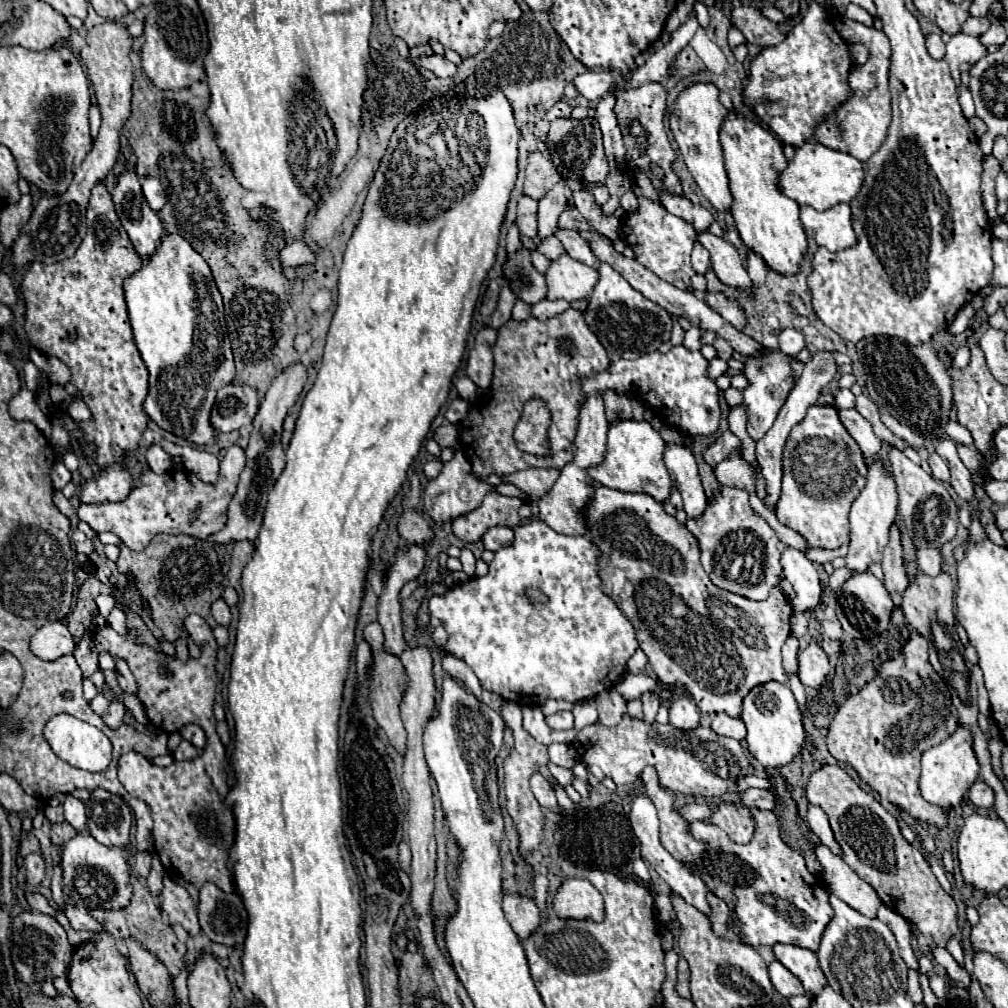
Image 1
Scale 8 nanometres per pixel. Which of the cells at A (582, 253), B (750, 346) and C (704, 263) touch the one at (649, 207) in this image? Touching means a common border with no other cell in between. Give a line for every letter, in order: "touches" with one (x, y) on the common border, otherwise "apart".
A: apart
B: touches (659, 276)
C: touches (690, 258)

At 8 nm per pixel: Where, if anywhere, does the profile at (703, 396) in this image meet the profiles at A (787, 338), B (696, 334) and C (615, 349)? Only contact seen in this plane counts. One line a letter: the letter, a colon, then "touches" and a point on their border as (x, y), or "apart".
A: apart
B: touches (689, 348)
C: touches (635, 357)

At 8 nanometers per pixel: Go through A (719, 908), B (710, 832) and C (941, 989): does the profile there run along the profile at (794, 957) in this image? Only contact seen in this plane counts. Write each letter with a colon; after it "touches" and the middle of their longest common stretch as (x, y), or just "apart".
A: apart
B: touches (794, 944)
C: apart

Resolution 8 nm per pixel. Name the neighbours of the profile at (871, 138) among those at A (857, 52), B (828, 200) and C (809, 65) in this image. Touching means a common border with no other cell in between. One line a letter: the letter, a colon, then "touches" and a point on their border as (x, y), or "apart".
A: touches (865, 47)
B: touches (838, 150)
C: touches (837, 106)

